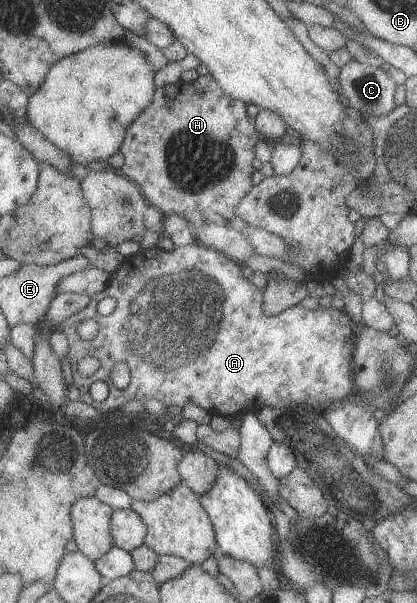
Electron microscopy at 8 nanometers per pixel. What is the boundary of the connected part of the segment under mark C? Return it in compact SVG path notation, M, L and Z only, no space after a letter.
M350 60L341 70L344 102L355 114L386 116L397 108L394 96L397 84L380 67Z

